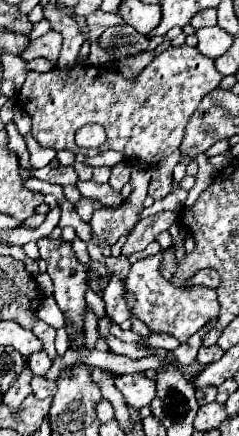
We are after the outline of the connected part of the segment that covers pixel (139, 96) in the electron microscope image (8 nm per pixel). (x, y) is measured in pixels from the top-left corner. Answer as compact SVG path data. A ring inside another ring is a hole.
M168 47L160 55L152 59L152 63L144 69L142 75L138 75L134 81L124 79L116 69L102 69L94 65L76 65L70 69L38 73L30 71L22 89L18 92L18 101L24 103L26 113L32 117L32 135L40 143L40 147L52 147L56 151L68 149L72 153L82 153L82 155L98 155L108 149L120 151L126 155L126 159L140 159L148 163L150 167L158 165L164 157L168 157L174 149L180 147L184 129L188 119L197 109L200 99L210 93L212 89L218 87L222 75L216 71L214 61L200 55L196 47ZM86 123L102 123L102 127L108 133L108 139L102 147L98 149L82 149L74 143L74 133L84 127Z

